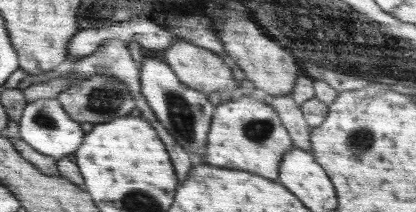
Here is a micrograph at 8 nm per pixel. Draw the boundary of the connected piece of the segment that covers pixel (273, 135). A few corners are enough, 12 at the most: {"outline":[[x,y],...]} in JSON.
{"outline":[[243,95],[212,116],[206,163],[279,179],[292,140]]}

